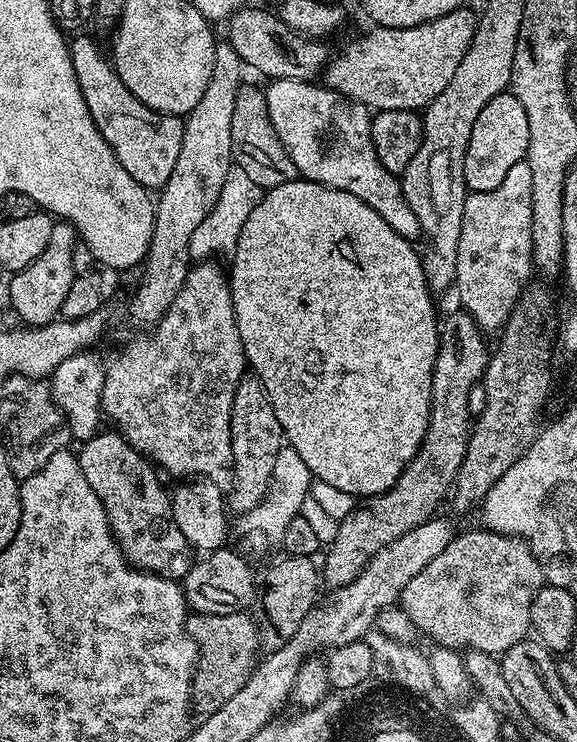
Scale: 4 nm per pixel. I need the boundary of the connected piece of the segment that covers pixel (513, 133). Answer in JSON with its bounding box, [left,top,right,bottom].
[464,90,530,192]

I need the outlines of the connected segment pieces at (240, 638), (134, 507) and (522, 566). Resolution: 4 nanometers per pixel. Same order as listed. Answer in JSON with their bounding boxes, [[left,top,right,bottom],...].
[[184,611,262,721],[78,430,194,581],[399,531,546,654]]

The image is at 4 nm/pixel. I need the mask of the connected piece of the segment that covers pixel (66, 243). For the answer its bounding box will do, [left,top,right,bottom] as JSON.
[8,222,78,326]

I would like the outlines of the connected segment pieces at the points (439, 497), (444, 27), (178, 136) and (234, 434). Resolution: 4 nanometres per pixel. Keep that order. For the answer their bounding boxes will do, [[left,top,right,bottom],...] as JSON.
[[322,310,490,590],[322,7,478,110],[68,34,184,190],[226,374,286,514]]

